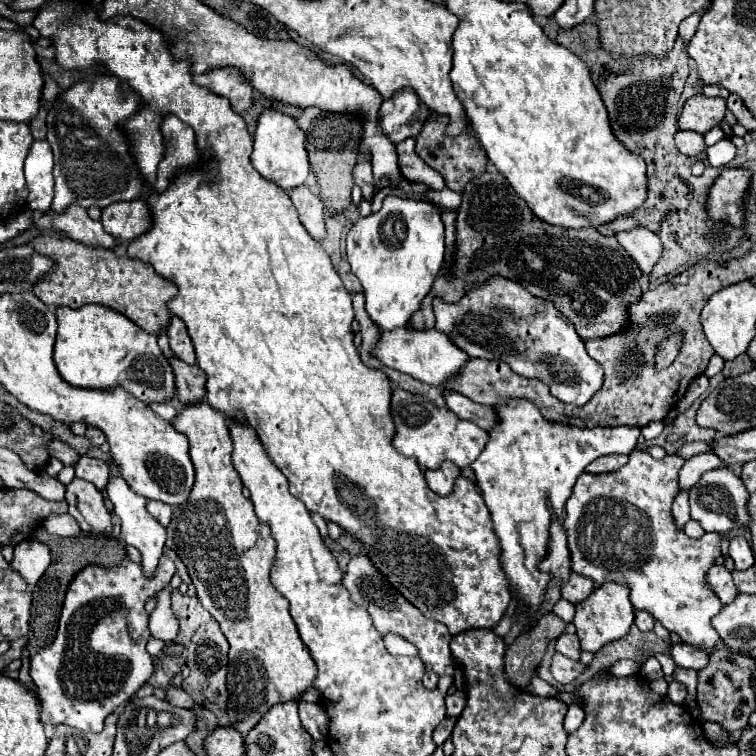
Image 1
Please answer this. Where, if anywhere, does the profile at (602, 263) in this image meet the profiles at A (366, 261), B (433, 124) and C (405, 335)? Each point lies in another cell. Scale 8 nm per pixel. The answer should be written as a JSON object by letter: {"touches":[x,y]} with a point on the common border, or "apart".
{"A":{"touches":[427,294]},"B":{"touches":[473,178]},"C":{"touches":[420,328]}}

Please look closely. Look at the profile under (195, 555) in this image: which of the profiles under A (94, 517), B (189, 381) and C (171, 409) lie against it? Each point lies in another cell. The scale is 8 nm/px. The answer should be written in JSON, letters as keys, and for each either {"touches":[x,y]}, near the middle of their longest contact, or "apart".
{"A":"apart","B":{"touches":[192,405]},"C":{"touches":[177,414]}}

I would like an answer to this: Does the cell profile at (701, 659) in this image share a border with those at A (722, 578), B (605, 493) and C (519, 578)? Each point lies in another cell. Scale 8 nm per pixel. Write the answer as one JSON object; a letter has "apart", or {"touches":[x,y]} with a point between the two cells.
{"A":"apart","B":{"touches":[694,645]},"C":"apart"}

